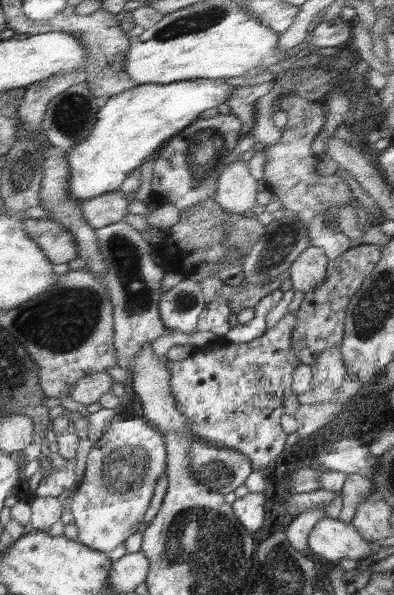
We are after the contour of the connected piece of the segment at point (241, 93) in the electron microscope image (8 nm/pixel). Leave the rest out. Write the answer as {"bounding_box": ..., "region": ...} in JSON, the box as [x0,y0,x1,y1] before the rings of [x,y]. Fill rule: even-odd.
{"bounding_box":[226,84,266,134],"region":[[[261,84],[257,86],[241,86],[233,88],[234,92],[226,103],[231,107],[231,112],[240,120],[242,134],[249,134],[254,126],[256,117],[256,100],[266,94],[261,94]]]}

